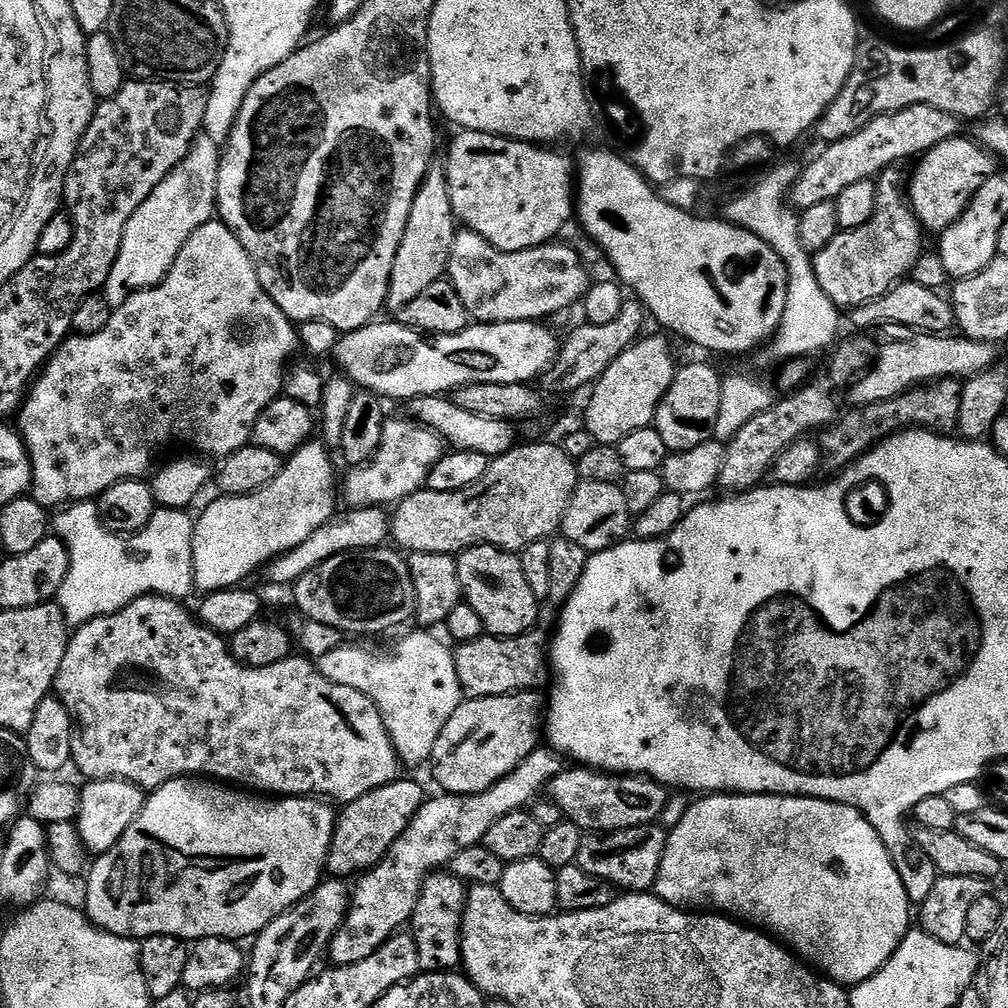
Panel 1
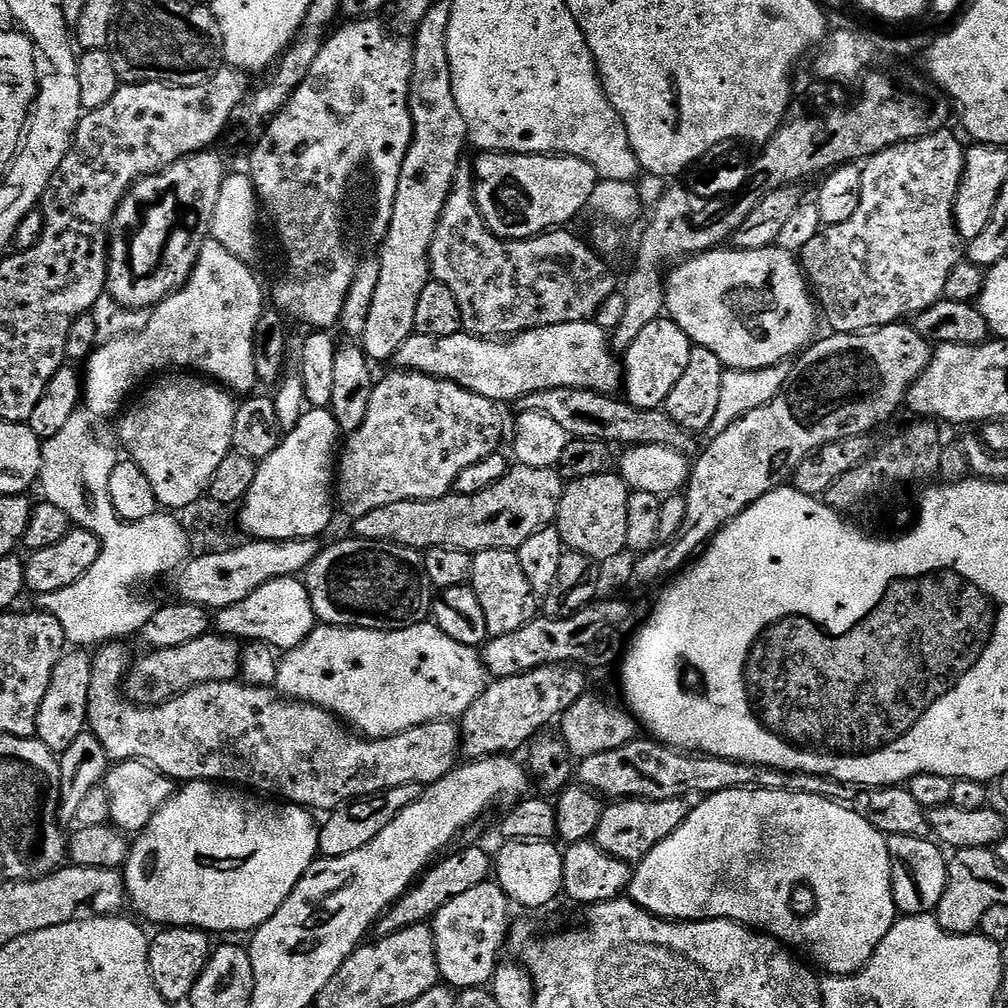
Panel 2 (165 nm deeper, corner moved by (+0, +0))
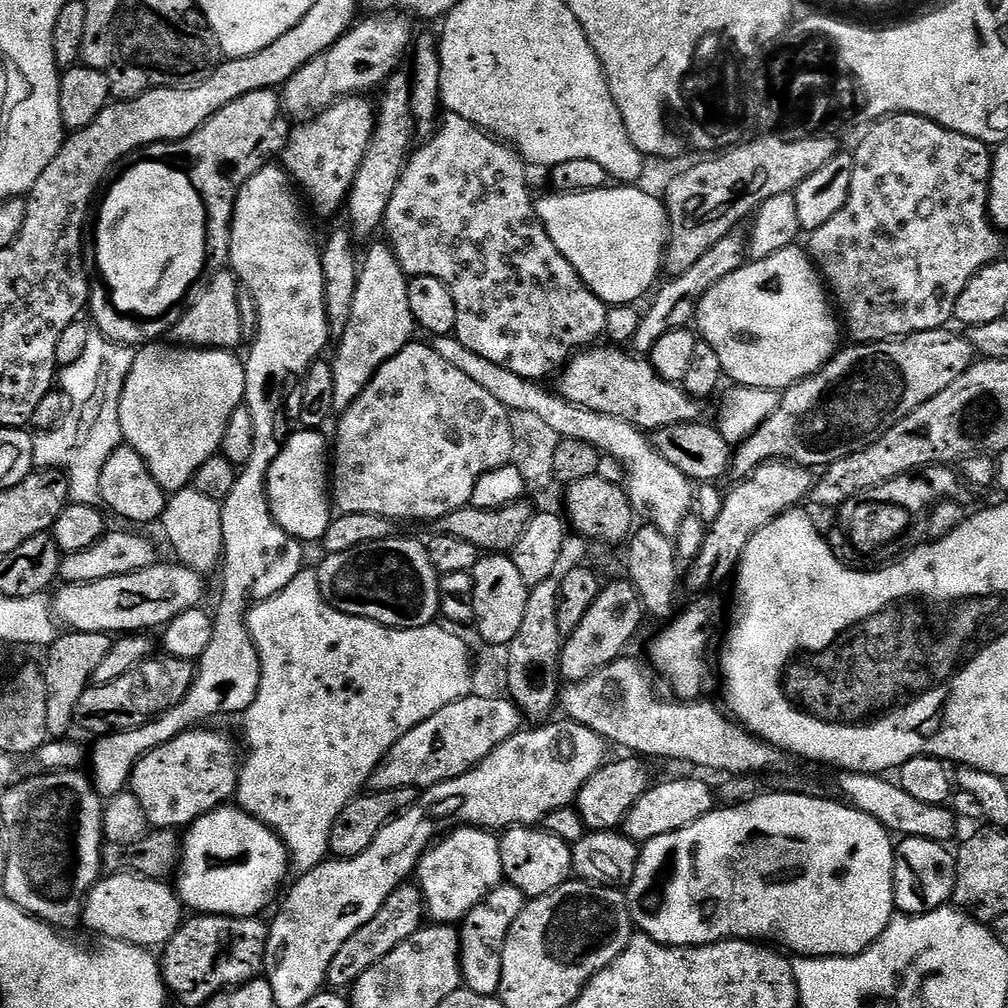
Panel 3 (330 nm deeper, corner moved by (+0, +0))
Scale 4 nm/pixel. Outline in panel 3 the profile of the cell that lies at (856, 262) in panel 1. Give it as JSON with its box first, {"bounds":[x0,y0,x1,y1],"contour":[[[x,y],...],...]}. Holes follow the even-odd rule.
{"bounds":[806,112,1001,344],"contour":[[[911,112],[889,114],[873,123],[864,133],[866,134],[861,138],[860,145],[854,149],[854,178],[850,181],[850,198],[846,198],[846,206],[842,206],[842,210],[838,210],[838,214],[834,214],[834,218],[830,218],[826,226],[818,226],[818,230],[814,230],[807,237],[806,248],[838,305],[838,312],[846,325],[847,335],[849,332],[853,336],[851,339],[857,344],[878,344],[881,340],[899,340],[919,332],[945,327],[949,323],[948,319],[951,321],[955,317],[958,297],[962,295],[962,290],[966,290],[970,278],[974,278],[978,270],[1001,259],[1001,233],[988,217],[993,153],[989,145],[966,134],[958,134],[934,122],[929,116],[917,116]]]}

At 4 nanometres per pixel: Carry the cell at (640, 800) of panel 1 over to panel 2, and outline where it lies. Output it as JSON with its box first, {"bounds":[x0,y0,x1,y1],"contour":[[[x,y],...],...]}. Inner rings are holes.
{"bounds":[578,738,930,838],"contour":[[[637,738],[618,750],[606,750],[606,754],[594,754],[594,758],[579,761],[578,780],[588,791],[612,802],[679,800],[689,798],[688,796],[695,792],[697,797],[703,798],[722,790],[747,788],[814,794],[858,814],[858,818],[866,818],[870,826],[874,826],[888,838],[924,838],[930,832],[926,810],[914,799],[914,794],[908,792],[907,787],[862,788],[859,784],[843,784],[837,780],[829,780],[826,776],[811,776],[805,772],[780,772],[776,768],[760,768],[756,764],[743,764],[717,756],[677,752],[676,749],[668,748],[651,738]]]}

